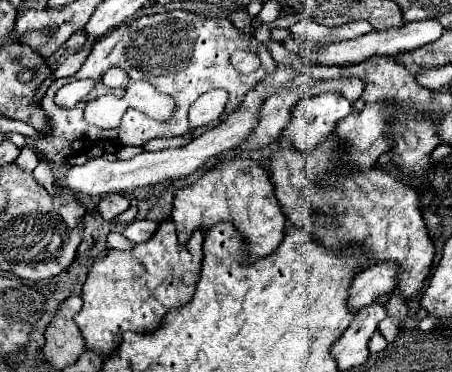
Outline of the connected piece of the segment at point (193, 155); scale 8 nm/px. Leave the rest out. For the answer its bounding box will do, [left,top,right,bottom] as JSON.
[66,65,296,195]

